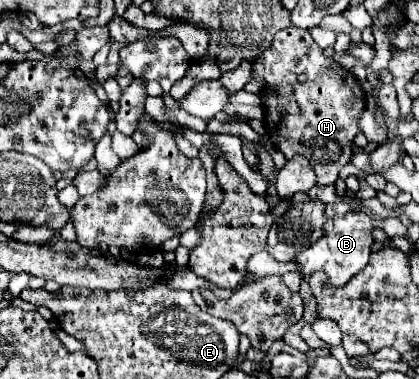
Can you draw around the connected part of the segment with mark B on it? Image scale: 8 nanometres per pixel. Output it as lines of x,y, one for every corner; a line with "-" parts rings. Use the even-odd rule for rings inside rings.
349,210
345,216
329,218
327,224
325,224
323,238
313,242
309,248
303,248
297,254
295,264
303,270
305,278
309,278
309,274
315,272
315,270
327,270
329,284
343,286
343,284
347,284
347,280
351,276
355,276
357,272
361,272
367,266
371,246
375,242
373,240
373,230
375,230
373,216
365,210

